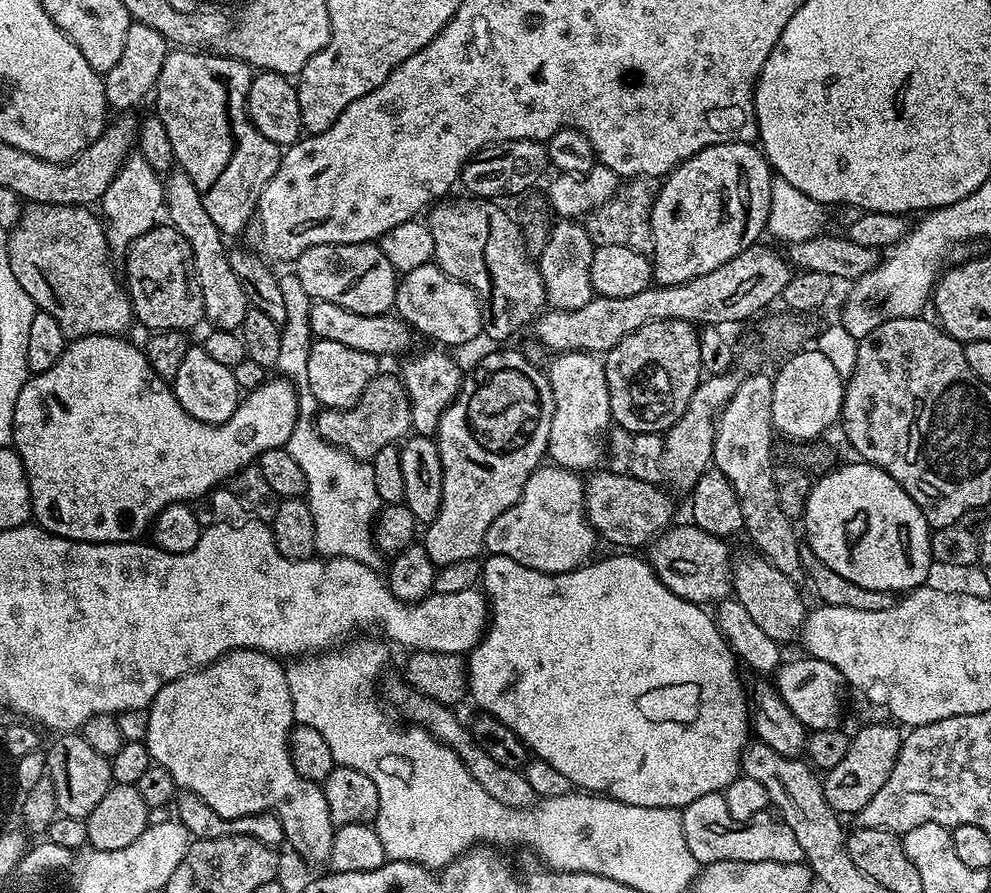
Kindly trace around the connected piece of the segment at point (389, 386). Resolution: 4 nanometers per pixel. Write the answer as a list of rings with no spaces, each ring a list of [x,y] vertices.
[[[377,374],[353,408],[324,408],[317,411],[314,421],[316,433],[326,443],[333,444],[335,448],[343,448],[357,460],[365,462],[371,461],[378,454],[378,450],[403,441],[412,426],[410,402],[403,380],[392,376]]]

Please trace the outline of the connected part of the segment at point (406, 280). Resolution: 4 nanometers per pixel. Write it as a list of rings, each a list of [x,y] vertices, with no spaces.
[[[435,262],[418,266],[399,277],[394,312],[409,328],[437,340],[440,346],[468,344],[476,335],[481,335],[484,326],[484,314],[475,290],[446,274]]]

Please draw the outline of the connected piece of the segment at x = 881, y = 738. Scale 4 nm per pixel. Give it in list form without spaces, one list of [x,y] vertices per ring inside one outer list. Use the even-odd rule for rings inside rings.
[[[887,723],[860,728],[857,730],[856,736],[854,732],[848,742],[846,758],[842,758],[842,762],[838,762],[838,766],[827,769],[822,780],[824,793],[826,802],[836,813],[855,814],[860,812],[862,806],[866,806],[866,802],[870,802],[870,798],[874,798],[874,794],[878,794],[878,790],[882,790],[882,782],[886,782],[886,778],[890,778],[890,770],[894,770],[894,762],[898,758],[902,732],[899,732],[901,729],[895,723]]]

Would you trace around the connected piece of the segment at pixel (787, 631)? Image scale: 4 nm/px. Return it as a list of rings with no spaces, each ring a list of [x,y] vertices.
[[[759,554],[744,556],[735,561],[732,566],[732,592],[734,599],[742,606],[746,606],[750,618],[754,618],[756,625],[761,628],[766,638],[774,638],[777,644],[787,645],[787,640],[792,640],[801,635],[806,607],[800,597],[797,581],[786,578],[782,570],[773,568],[769,560]]]

